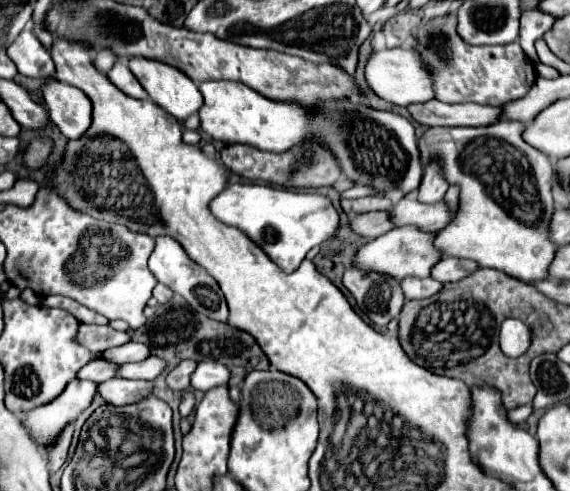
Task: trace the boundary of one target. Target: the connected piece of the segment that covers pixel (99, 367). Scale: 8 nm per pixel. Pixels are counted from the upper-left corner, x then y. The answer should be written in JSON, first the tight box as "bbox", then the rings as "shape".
{"bbox":[77,360,117,384],"shape":[[[91,360],[89,364],[85,364],[85,366],[79,370],[77,378],[87,378],[87,380],[97,382],[97,384],[103,382],[103,380],[109,380],[109,378],[115,376],[117,364],[111,364],[111,362],[107,362],[107,364],[109,364],[109,368],[103,368],[105,364],[97,364],[95,360]]]}

